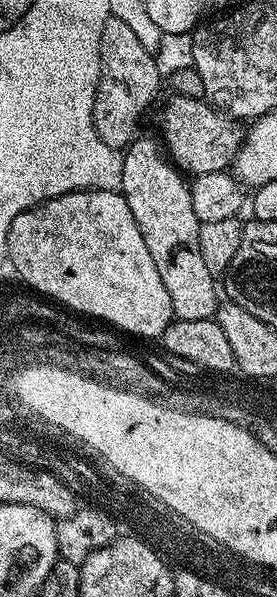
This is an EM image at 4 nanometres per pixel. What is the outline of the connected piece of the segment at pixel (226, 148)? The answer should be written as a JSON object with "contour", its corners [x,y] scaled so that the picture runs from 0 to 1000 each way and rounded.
{"contour":[[[617,159],[610,166],[585,188],[585,228],[578,226],[610,266],[690,296],[819,286],[874,250],[877,209],[740,166],[635,159]]]}

